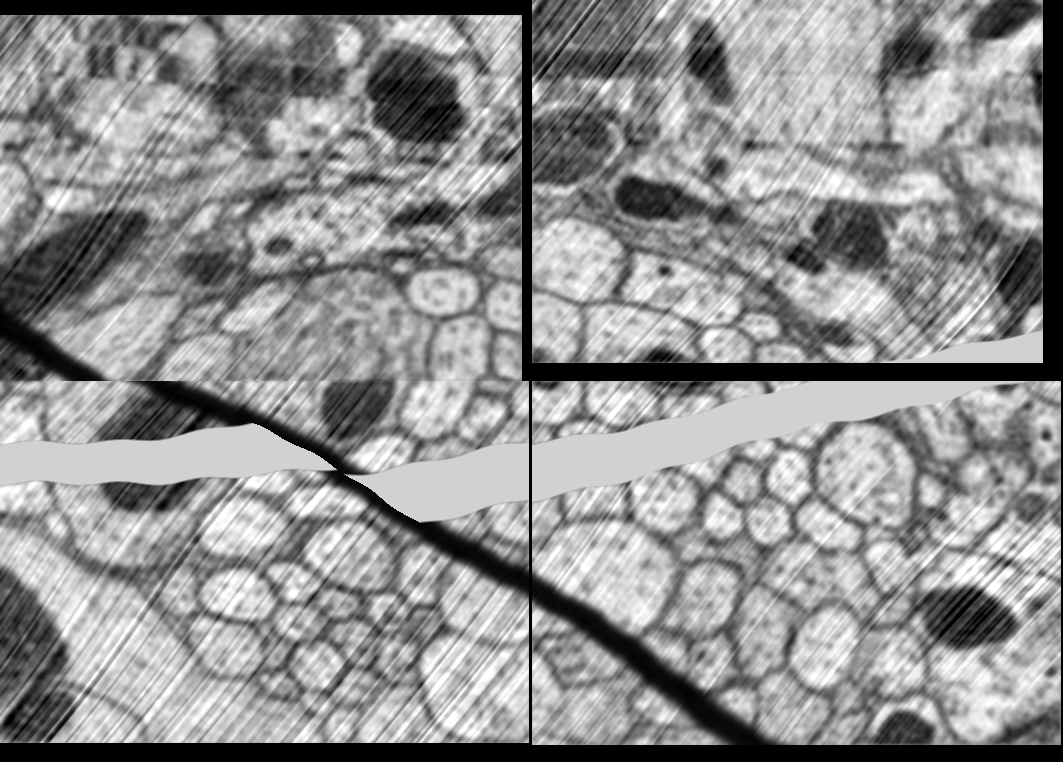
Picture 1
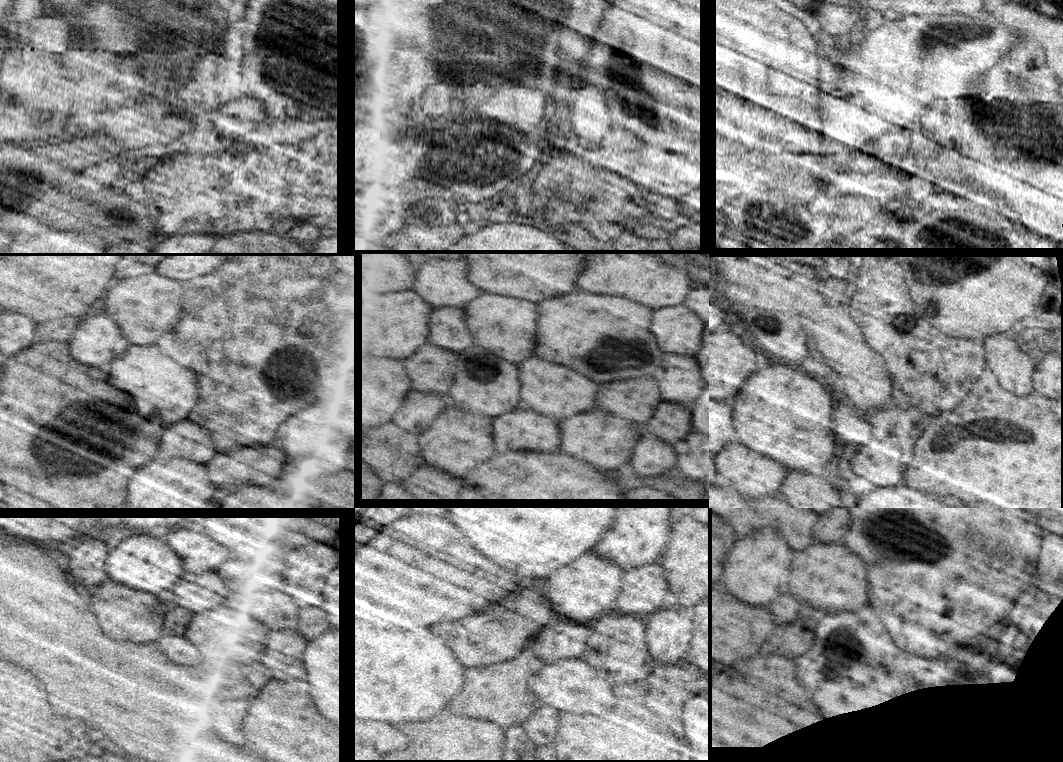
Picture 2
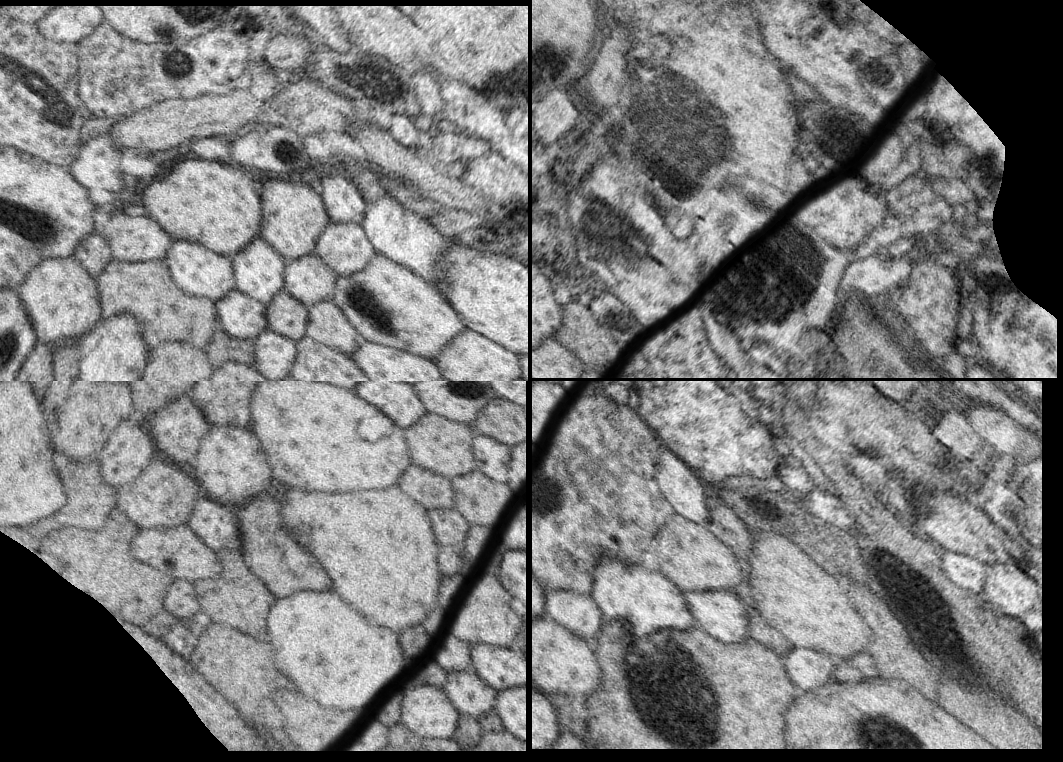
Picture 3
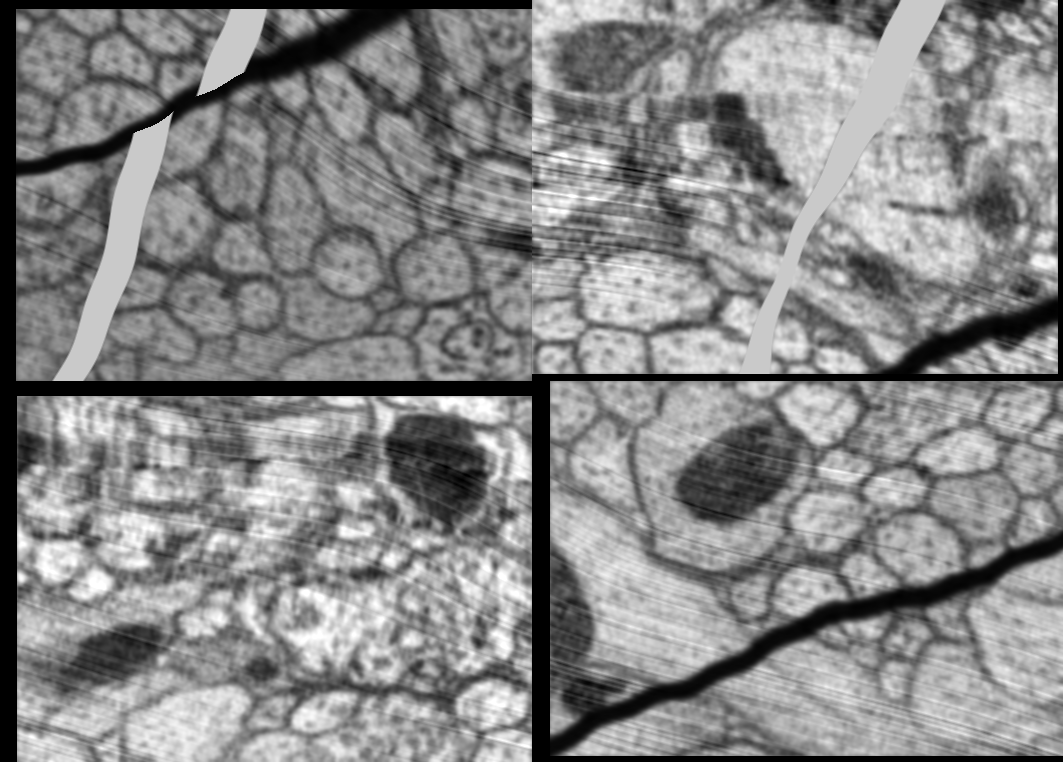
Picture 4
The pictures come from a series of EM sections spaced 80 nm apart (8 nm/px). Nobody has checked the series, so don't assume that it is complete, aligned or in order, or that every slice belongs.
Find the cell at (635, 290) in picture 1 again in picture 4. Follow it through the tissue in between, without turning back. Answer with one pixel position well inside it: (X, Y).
(787, 337)

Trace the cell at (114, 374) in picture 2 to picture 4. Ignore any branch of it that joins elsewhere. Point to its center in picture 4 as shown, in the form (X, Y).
(827, 417)

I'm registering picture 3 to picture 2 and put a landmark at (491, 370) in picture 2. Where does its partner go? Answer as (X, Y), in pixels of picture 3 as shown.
(461, 386)

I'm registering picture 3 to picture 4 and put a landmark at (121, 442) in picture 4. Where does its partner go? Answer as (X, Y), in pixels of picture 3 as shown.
(1014, 467)

